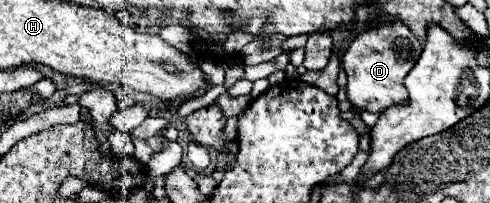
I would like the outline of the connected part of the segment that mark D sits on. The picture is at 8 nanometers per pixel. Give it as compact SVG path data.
M383 24L381 28L371 28L361 32L343 54L343 70L347 74L347 98L355 108L379 114L389 106L405 102L403 78L413 68L423 46L409 32L407 24Z

